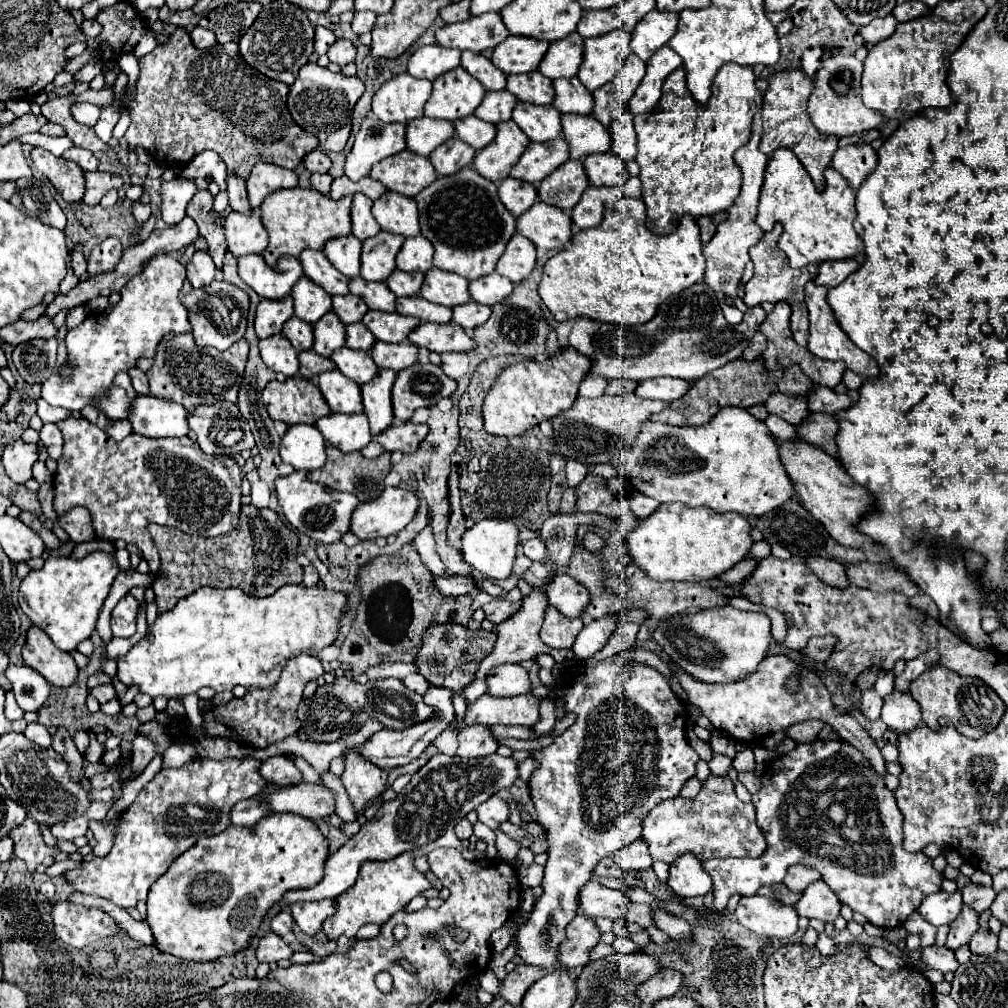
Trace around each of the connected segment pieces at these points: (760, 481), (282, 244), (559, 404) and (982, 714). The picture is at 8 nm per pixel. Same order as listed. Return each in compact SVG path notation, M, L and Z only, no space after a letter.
M724 406L720 414L704 426L668 426L662 422L644 422L640 434L636 436L636 446L628 452L616 454L610 460L622 478L632 482L632 486L658 502L682 502L690 508L706 506L714 512L738 512L742 516L762 516L776 506L782 506L794 496L792 482L780 462L778 444L764 422L750 416L744 408Z
M292 188L292 190L276 190L264 198L260 206L262 224L268 230L268 248L264 250L264 260L274 266L282 254L298 256L304 248L322 250L326 240L334 236L350 234L350 208L352 196L344 196L342 200L332 200L314 188Z
M564 348L542 362L526 360L506 366L484 398L482 414L486 432L494 436L518 436L540 420L548 420L562 410L568 410L574 404L578 396L578 384L588 370L590 358L580 354L576 348Z
M938 664L934 668L926 670L920 678L916 678L910 684L910 694L920 704L922 720L932 730L940 730L938 718L946 716L952 720L956 730L960 734L964 734L966 738L980 738L980 736L988 734L990 730L994 730L994 726L998 726L1000 718L1006 712L1004 702L998 698L998 694L988 684L984 684L978 678L960 676L952 670L946 670L944 666L938 666Z

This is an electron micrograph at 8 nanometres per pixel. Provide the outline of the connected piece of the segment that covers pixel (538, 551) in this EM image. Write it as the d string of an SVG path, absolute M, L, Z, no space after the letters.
M532 538L532 540L522 542L522 550L524 550L524 554L526 554L530 560L542 560L544 554L546 554L544 542L542 542L540 538Z

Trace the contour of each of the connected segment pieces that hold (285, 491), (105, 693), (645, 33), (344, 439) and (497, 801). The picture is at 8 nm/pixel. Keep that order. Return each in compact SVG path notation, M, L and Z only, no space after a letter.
M302 470L292 472L290 476L284 478L276 478L276 494L286 520L298 532L304 532L306 536L324 544L332 544L340 540L340 536L350 530L350 514L358 506L358 498L354 498L352 494L328 490L316 482L310 482L306 478L306 472Z
M112 684L101 685L96 686L96 688L90 688L90 694L92 694L100 704L104 704L104 702L108 702L108 700L112 700L112 698L116 696L116 690Z
M652 10L648 12L632 32L632 52L648 60L658 48L666 46L668 40L676 34L678 14Z
M328 414L316 422L324 440L342 452L362 450L372 434L364 414Z
M494 794L488 802L482 802L478 808L476 808L476 814L478 814L478 820L482 822L482 824L486 824L488 828L492 828L492 830L496 830L504 820L508 820L508 806L506 806L506 802L498 796L498 794Z

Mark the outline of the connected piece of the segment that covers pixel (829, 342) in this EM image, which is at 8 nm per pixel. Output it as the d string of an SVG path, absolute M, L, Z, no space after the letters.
M814 280L808 282L808 286L804 288L804 298L806 298L806 306L808 306L808 312L810 312L810 336L808 336L808 350L818 356L818 358L824 358L824 360L842 360L846 362L846 366L850 370L854 370L856 374L860 376L866 376L866 378L874 378L880 374L878 370L878 364L872 356L868 356L864 350L860 350L846 334L844 330L840 328L838 320L834 318L834 312L832 308L828 306L826 302L826 294L828 294L828 288L824 286L818 286L814 284Z

